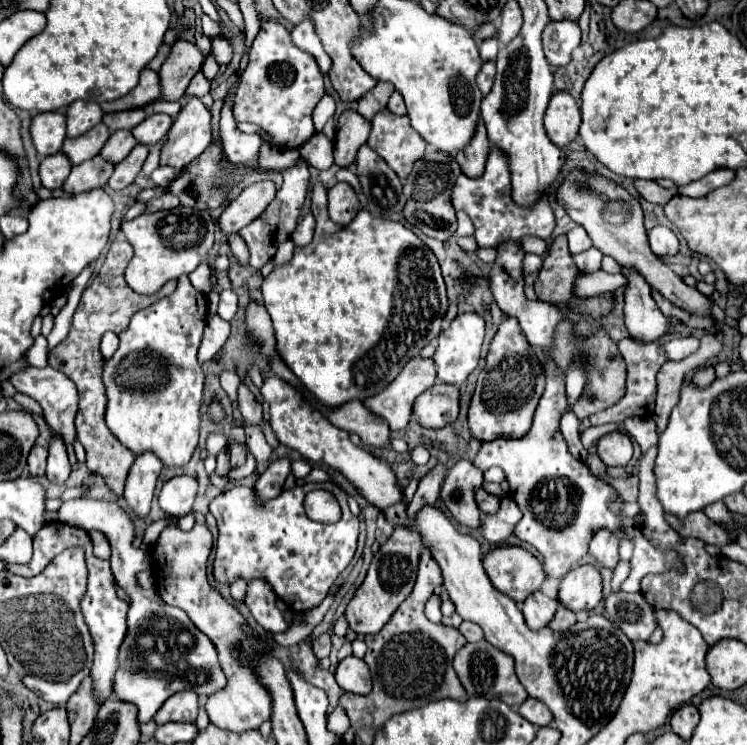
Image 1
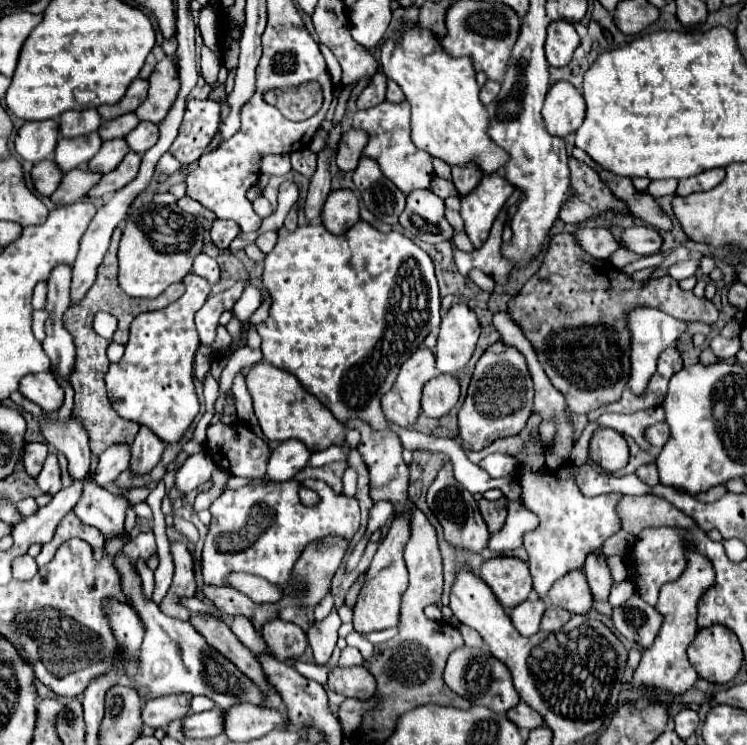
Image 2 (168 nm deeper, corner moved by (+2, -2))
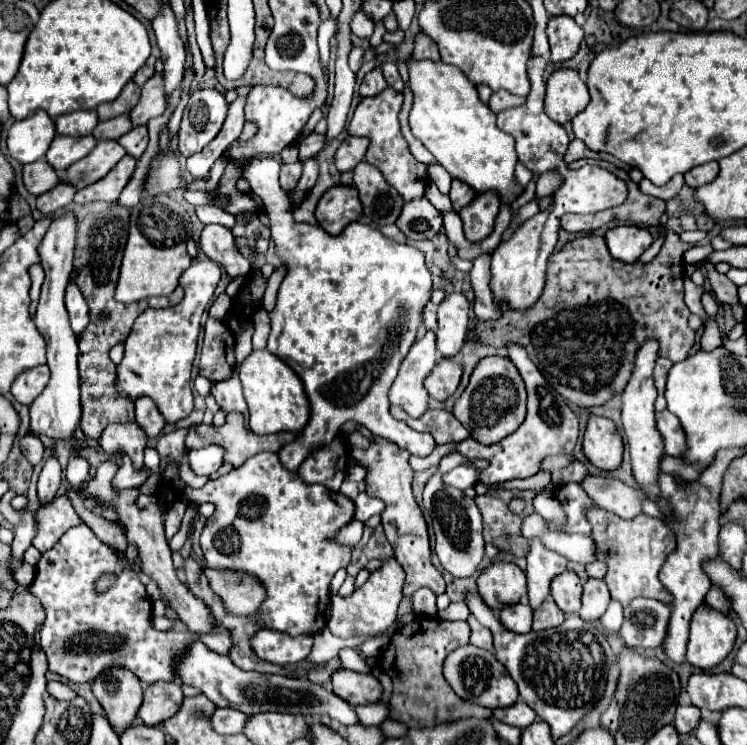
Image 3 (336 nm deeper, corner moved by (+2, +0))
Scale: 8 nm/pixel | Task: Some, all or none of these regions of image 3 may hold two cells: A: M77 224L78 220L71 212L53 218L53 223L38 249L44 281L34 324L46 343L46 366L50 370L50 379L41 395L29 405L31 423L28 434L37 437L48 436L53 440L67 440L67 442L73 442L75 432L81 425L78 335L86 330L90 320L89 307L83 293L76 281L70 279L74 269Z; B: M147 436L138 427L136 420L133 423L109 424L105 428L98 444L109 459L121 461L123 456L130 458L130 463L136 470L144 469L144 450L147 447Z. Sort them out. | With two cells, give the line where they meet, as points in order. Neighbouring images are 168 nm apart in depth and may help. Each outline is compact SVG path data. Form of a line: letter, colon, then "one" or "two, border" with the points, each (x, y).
A: two, border (71, 280), (66, 285), (64, 306), (69, 325), (77, 335)
B: one

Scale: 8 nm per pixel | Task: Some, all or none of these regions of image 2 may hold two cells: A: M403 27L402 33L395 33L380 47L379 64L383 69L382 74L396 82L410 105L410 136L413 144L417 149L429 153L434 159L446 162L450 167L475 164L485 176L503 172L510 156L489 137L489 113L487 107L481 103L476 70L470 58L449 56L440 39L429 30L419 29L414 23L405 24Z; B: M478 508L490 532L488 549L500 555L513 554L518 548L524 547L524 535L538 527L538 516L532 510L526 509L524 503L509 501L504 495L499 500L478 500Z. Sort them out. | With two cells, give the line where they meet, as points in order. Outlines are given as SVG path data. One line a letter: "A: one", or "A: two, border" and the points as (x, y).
A: one
B: two, border (509, 501), (507, 503), (507, 514), (504, 523), (496, 532), (490, 535)

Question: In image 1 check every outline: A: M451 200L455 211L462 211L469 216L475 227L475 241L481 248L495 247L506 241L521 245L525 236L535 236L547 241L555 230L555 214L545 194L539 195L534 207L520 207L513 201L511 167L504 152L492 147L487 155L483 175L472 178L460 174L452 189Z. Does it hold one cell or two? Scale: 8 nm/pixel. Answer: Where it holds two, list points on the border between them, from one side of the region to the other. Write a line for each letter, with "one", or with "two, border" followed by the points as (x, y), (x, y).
A: one

